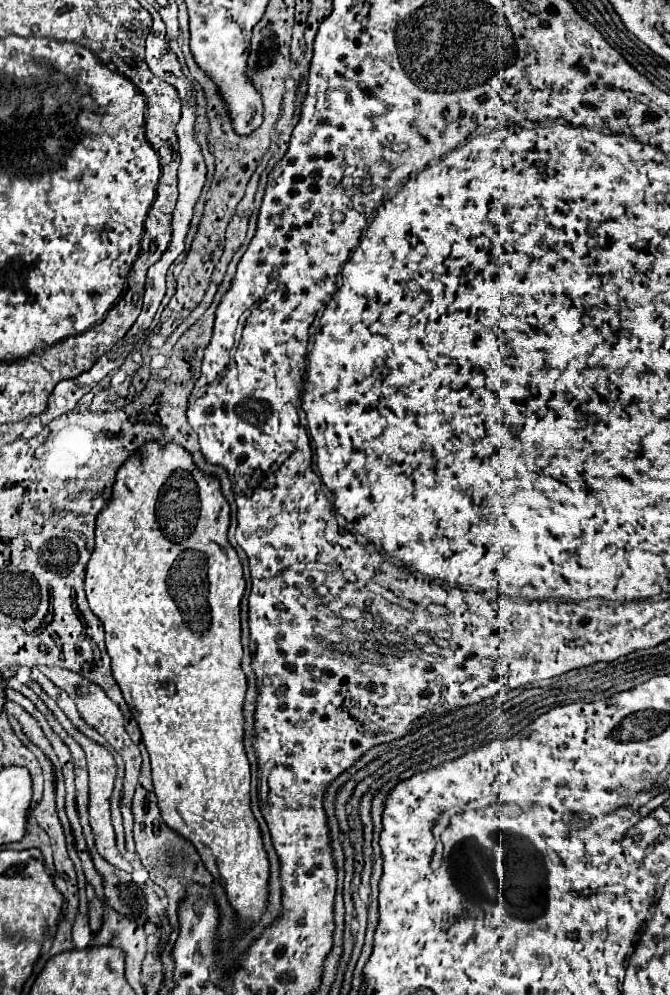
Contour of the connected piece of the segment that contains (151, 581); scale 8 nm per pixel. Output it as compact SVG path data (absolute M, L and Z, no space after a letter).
M149 440L143 444L131 458L125 460L125 464L117 470L117 478L113 484L113 494L107 500L107 506L97 516L97 530L95 530L95 550L91 554L91 560L87 564L87 576L85 576L85 592L87 602L93 610L93 614L101 620L105 628L105 644L107 652L111 656L111 670L113 678L117 680L123 698L133 714L133 718L139 724L143 744L151 756L151 770L153 770L153 786L159 800L159 810L163 820L171 826L171 830L183 834L187 840L191 840L207 870L223 884L227 890L231 906L237 910L237 914L243 920L255 922L261 918L261 912L267 904L267 878L269 878L269 860L263 848L261 830L259 824L249 808L249 760L243 750L243 700L245 700L245 674L241 670L241 624L239 624L239 610L241 610L241 598L245 592L245 580L239 556L235 548L227 540L227 530L231 524L229 516L229 502L225 500L221 492L221 484L215 474L203 474L195 462L191 452L187 452L183 446L175 442L161 444L157 440Z

